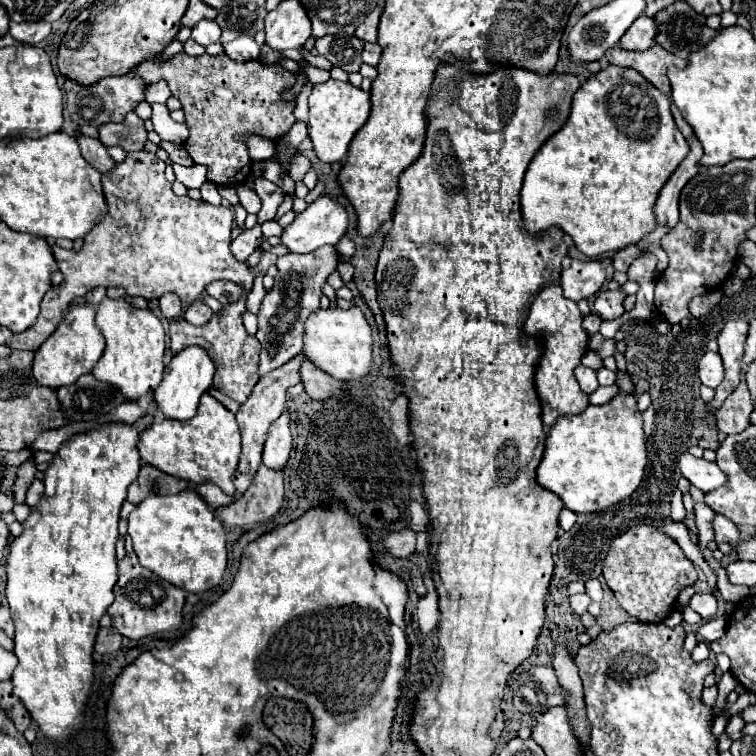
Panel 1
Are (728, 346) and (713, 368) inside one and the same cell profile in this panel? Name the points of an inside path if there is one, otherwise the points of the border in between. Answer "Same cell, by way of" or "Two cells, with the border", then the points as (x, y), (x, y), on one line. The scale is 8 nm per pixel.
Two cells, with the border (714, 389), (717, 388), (717, 386), (719, 386), (719, 384), (721, 384), (721, 382), (724, 380), (724, 364), (721, 355), (718, 351)

